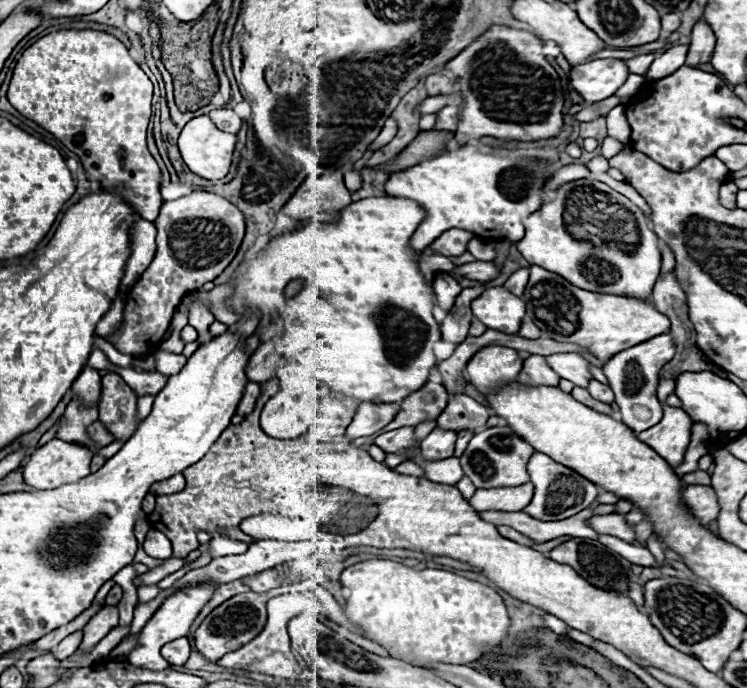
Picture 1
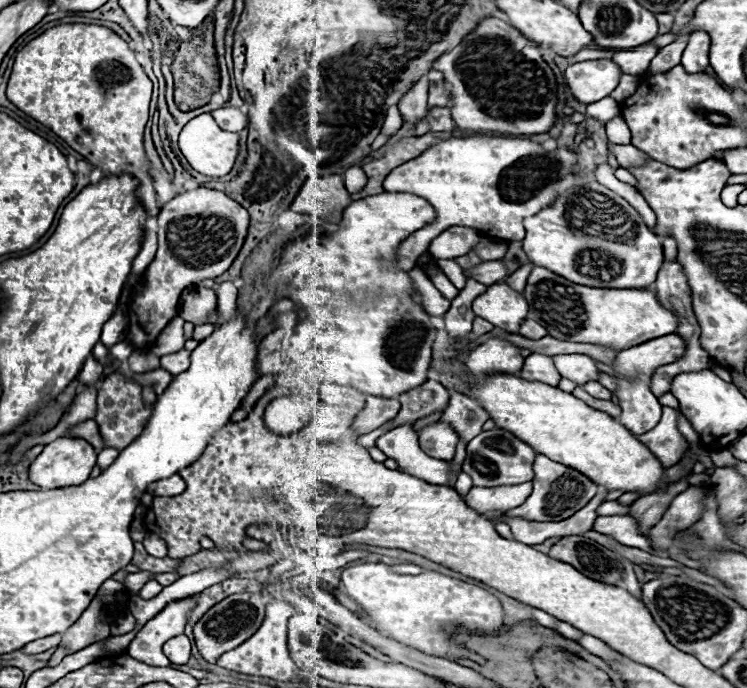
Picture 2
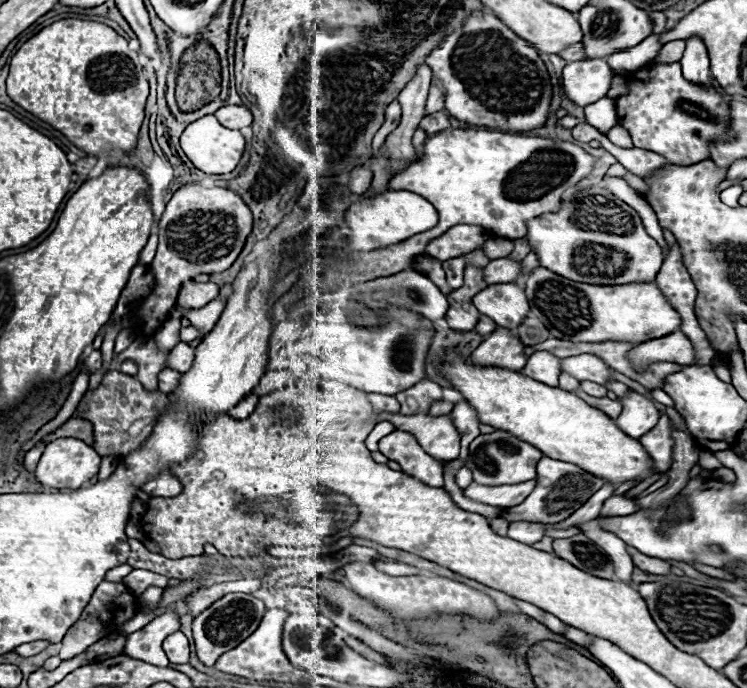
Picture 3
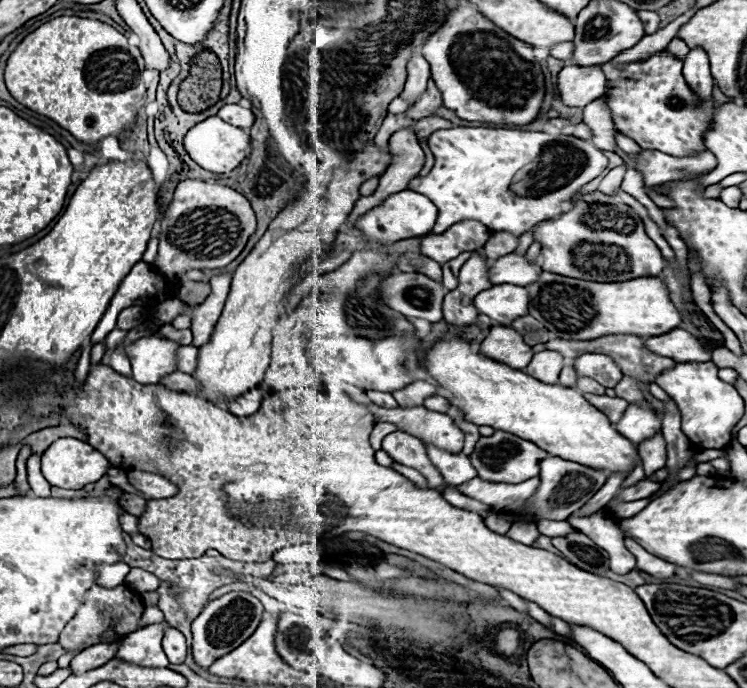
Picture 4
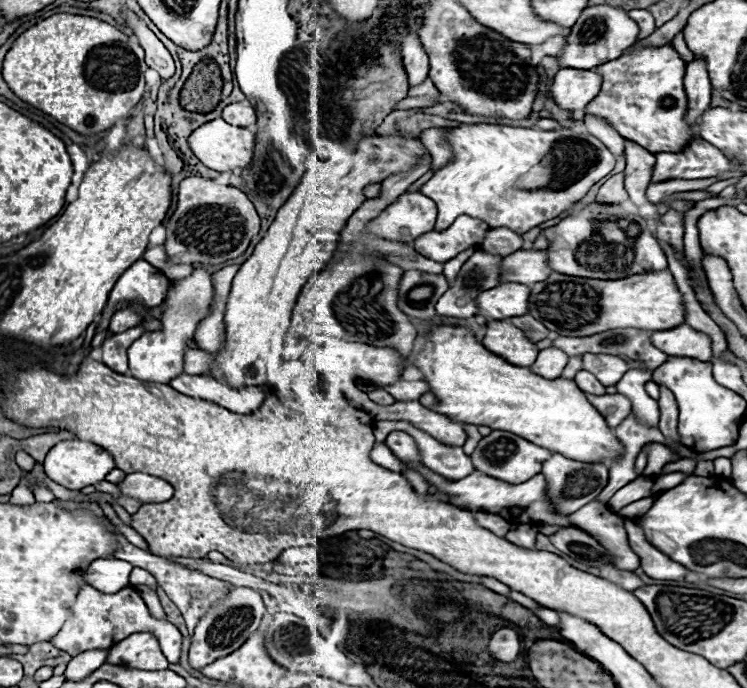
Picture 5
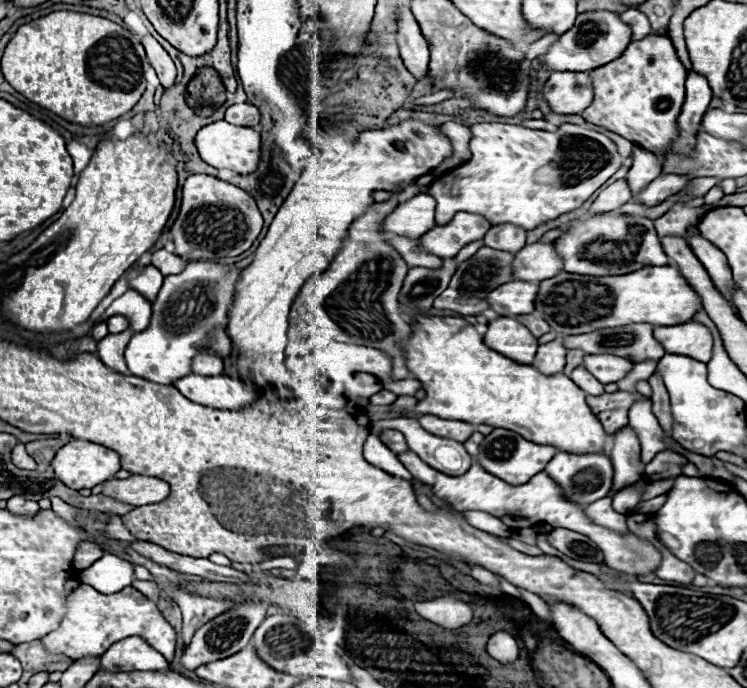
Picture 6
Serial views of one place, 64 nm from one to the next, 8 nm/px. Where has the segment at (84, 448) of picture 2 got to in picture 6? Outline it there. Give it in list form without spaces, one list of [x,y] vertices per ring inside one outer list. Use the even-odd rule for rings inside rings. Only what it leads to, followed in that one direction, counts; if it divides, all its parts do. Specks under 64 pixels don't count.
[[[72,440],[54,454],[50,466],[60,482],[68,488],[82,490],[110,480],[120,470],[120,458],[100,444]]]

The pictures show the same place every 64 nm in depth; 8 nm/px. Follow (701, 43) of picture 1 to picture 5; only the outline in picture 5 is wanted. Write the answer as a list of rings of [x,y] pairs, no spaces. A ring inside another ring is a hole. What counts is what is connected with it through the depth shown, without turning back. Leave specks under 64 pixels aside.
[[[694,58],[692,62],[686,64],[686,76],[684,76],[684,86],[688,94],[688,122],[696,122],[706,108],[710,106],[710,76],[706,72],[706,62],[700,58]]]

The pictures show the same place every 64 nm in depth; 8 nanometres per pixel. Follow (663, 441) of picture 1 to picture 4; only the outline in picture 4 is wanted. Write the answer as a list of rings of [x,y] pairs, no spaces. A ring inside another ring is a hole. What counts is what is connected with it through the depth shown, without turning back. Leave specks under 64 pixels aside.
[[[658,432],[656,436],[646,438],[644,442],[640,442],[638,452],[640,452],[642,464],[644,464],[646,476],[650,476],[656,470],[666,466],[666,440],[664,440],[662,432]]]

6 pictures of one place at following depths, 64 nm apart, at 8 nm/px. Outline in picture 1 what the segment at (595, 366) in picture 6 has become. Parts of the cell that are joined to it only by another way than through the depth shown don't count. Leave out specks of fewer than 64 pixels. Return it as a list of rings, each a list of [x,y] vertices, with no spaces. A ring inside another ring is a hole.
[[[558,352],[552,356],[546,356],[548,366],[556,370],[556,374],[564,380],[570,380],[574,386],[586,388],[592,380],[592,374],[588,372],[588,360],[584,360],[576,352]]]

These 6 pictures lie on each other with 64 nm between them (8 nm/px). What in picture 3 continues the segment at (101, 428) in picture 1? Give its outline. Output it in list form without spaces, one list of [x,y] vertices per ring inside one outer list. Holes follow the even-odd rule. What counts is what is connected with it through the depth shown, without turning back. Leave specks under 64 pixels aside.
[[[70,418],[58,430],[54,430],[52,434],[48,434],[48,440],[56,440],[56,438],[62,438],[62,436],[80,438],[86,444],[94,446],[94,430],[92,430],[92,424],[88,420],[82,420],[82,418]]]

